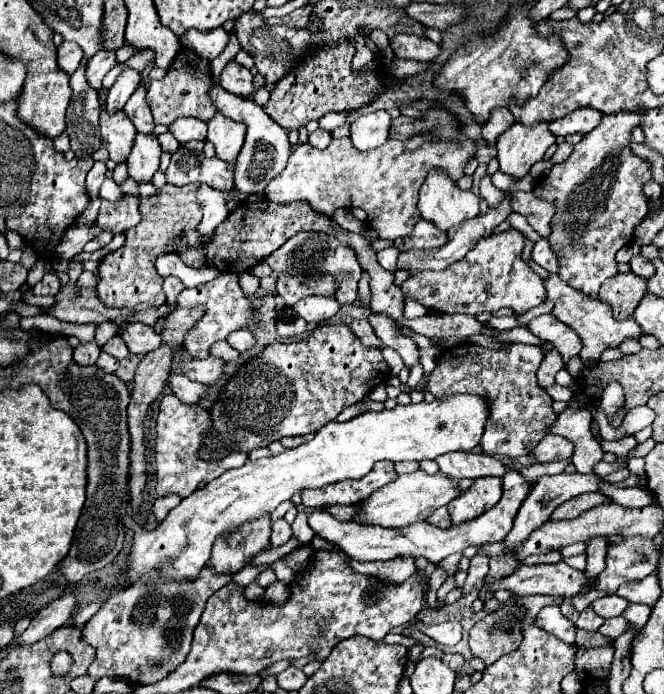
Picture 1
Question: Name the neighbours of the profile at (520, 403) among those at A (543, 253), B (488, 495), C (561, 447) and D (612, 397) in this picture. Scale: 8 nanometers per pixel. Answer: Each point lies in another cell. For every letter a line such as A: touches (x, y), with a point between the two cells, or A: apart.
A: apart
B: apart
C: touches (539, 441)
D: apart

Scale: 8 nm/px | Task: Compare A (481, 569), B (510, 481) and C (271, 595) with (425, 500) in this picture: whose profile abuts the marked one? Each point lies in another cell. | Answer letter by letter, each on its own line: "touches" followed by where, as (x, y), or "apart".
A: apart
B: touches (386, 527)
C: apart

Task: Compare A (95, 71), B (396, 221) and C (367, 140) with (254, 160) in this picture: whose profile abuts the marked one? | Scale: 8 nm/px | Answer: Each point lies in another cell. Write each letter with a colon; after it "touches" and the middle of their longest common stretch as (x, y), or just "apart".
A: apart
B: touches (280, 171)
C: apart

